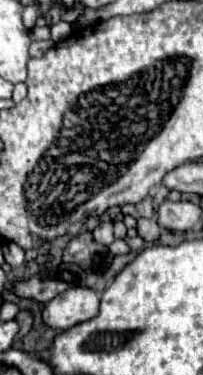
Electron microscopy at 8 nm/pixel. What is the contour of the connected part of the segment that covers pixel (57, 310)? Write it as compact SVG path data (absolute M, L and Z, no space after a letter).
M69 287L67 291L59 293L51 299L43 309L43 323L65 331L93 319L99 313L99 295L87 287Z

